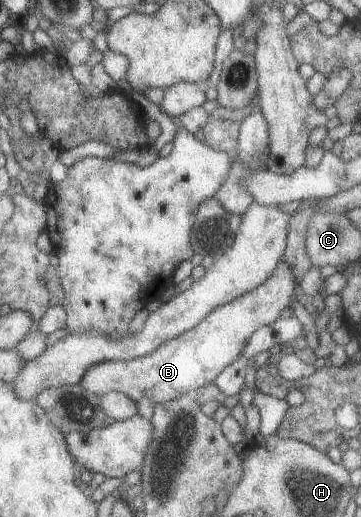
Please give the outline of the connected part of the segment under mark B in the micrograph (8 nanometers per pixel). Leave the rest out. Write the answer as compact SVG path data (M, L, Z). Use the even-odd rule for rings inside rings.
M280 260L275 271L260 285L230 302L211 310L196 326L168 339L146 356L127 361L99 362L87 370L78 383L97 396L108 391L123 394L137 403L147 398L153 405L167 403L212 383L217 374L239 357L247 338L264 325L273 323L281 310L291 304L297 283Z

